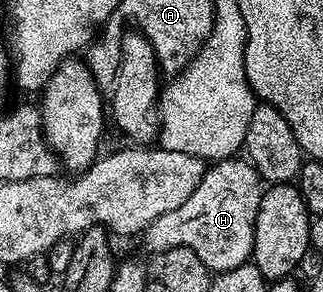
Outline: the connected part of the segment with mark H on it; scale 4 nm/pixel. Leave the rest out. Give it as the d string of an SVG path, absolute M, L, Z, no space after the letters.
M237 156L213 162L189 198L174 212L166 212L166 216L158 216L158 220L151 222L143 230L142 239L156 256L162 256L170 248L185 246L196 253L209 272L238 268L252 256L261 193L262 179L251 161Z

